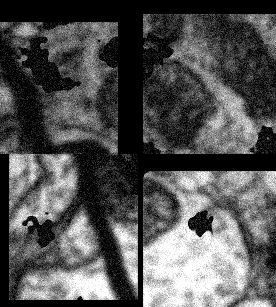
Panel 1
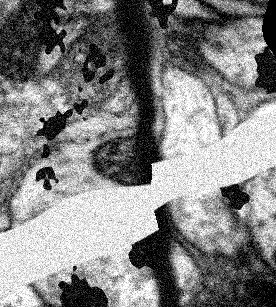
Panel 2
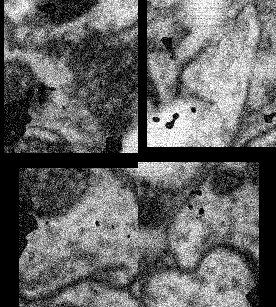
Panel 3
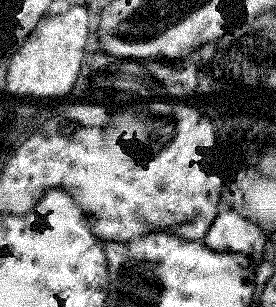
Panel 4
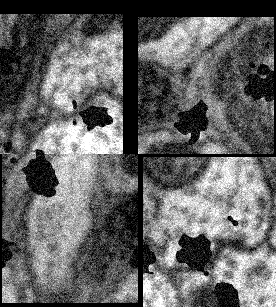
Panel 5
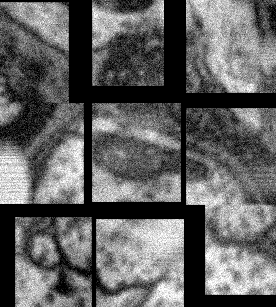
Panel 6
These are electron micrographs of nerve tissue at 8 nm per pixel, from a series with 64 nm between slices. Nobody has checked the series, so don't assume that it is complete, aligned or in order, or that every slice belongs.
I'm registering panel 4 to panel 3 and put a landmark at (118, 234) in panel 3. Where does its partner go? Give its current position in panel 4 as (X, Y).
(199, 179)

